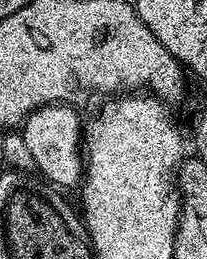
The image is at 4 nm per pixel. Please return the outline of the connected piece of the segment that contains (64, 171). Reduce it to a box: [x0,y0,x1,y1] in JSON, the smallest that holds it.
[20,103,84,189]

